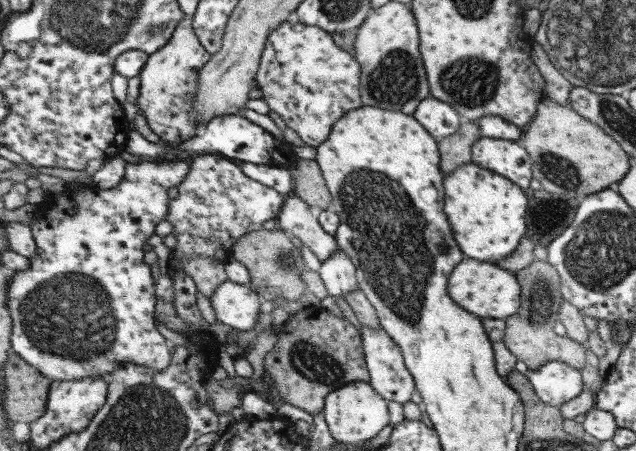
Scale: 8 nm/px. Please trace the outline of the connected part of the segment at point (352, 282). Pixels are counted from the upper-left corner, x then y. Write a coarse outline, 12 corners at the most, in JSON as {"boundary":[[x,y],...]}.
{"boundary":[[341,249],[319,275],[333,297],[360,289],[356,265]]}

